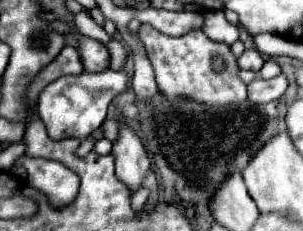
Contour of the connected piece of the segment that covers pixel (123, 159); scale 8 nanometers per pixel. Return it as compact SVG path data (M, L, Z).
M118 120L118 140L112 146L116 164L116 176L134 192L142 186L142 180L150 168L150 158L140 136L122 120Z

